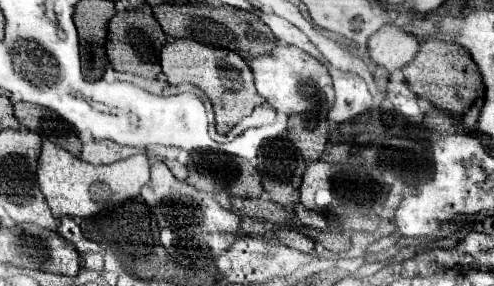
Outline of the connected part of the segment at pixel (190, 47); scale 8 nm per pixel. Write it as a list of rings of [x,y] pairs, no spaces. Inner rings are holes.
[[[190,38],[170,40],[160,52],[160,66],[170,84],[190,82],[210,98],[216,114],[216,130],[220,134],[226,134],[232,126],[236,126],[244,116],[248,116],[256,106],[264,102],[264,98],[254,88],[248,64],[238,54],[226,48],[206,46]]]

